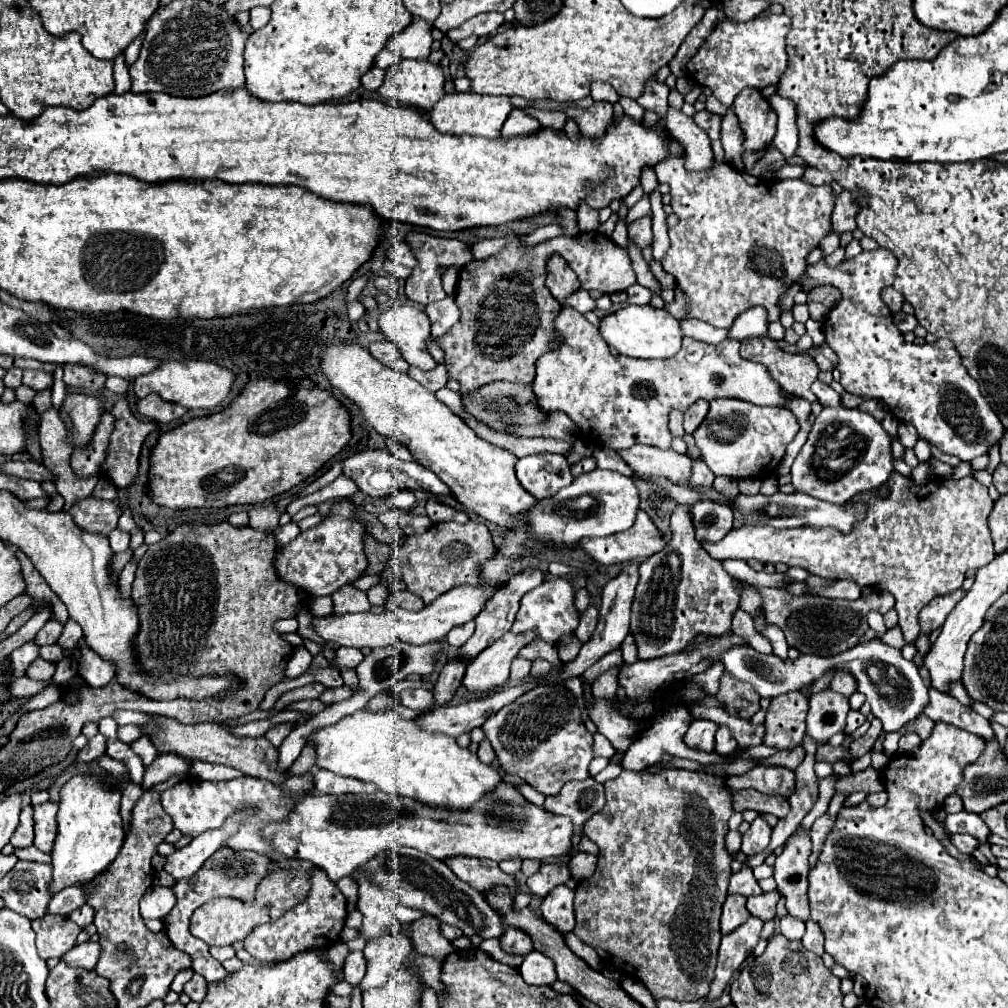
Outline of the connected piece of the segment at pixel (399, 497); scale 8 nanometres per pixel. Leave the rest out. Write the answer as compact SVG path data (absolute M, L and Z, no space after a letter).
M402 489L402 491L394 493L394 495L390 497L390 501L392 501L396 507L400 507L400 509L412 509L412 505L416 503L416 497L414 497L412 491Z

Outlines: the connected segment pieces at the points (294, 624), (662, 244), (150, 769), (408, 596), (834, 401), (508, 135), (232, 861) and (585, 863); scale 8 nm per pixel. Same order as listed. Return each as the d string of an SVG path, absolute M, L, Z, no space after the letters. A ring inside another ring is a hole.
M290 617L290 619L280 619L280 621L274 623L274 629L276 629L278 633L294 633L294 631L298 629L298 621L296 621L294 617Z
M658 187L650 193L650 204L653 230L652 255L658 263L662 263L670 247L670 241L668 241L668 227L666 227L667 215L663 209L662 193L658 191Z
M158 755L152 765L148 765L144 769L144 781L142 781L142 787L150 787L150 785L158 785L158 783L164 783L172 777L186 777L190 775L192 771L192 765L178 757L178 755Z
M404 589L404 591L394 591L394 593L388 597L388 601L386 601L386 609L390 609L390 603L392 603L394 607L404 607L404 609L408 609L408 611L420 611L420 609L424 607L424 601L422 601L416 593L412 593L412 591L408 591L408 589Z
M814 381L814 385L812 385L812 393L818 397L818 401L820 401L824 407L844 409L840 395L838 395L830 385L824 385L822 381Z
M514 109L502 126L502 137L504 139L512 139L512 137L520 137L520 135L534 135L534 133L538 133L542 129L544 127L540 125L538 119L526 115L520 109Z
M222 847L222 849L218 849L202 865L202 869L194 877L188 877L186 881L176 881L174 883L172 889L176 893L178 903L164 917L166 933L168 933L170 941L174 943L174 947L178 947L180 951L186 951L192 957L192 969L196 973L200 973L208 983L221 981L224 977L228 976L228 972L222 967L220 962L211 956L209 946L191 934L189 929L192 911L196 907L200 907L202 903L214 899L214 897L232 897L232 899L238 899L238 901L244 901L244 903L252 903L260 881L264 877L268 877L268 873L272 871L270 869L272 865L274 865L272 857L268 857L264 853L256 853L256 851L232 851L230 847Z
M584 851L572 855L572 859L570 859L570 863L568 863L568 869L570 869L570 875L572 875L576 881L586 879L586 877L590 877L590 875L594 873L594 869L596 869L596 855L590 855L590 853L584 853Z

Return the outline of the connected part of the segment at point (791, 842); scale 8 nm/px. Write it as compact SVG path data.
M798 827L786 841L784 853L776 857L774 879L778 891L786 897L788 913L806 921L810 917L808 909L808 855L812 849L810 831Z

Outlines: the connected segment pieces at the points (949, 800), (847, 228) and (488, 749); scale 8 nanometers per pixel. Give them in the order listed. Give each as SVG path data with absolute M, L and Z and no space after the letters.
M954 793L946 797L942 807L947 814L958 813L963 810L963 802L961 798Z
M842 191L836 197L836 205L832 211L832 233L850 233L856 229L856 213L858 201L852 199L848 191Z
M484 739L482 743L480 743L480 749L478 749L478 757L480 757L480 761L482 763L492 763L494 761L494 749L492 749L492 745L490 745L490 741L488 739Z

